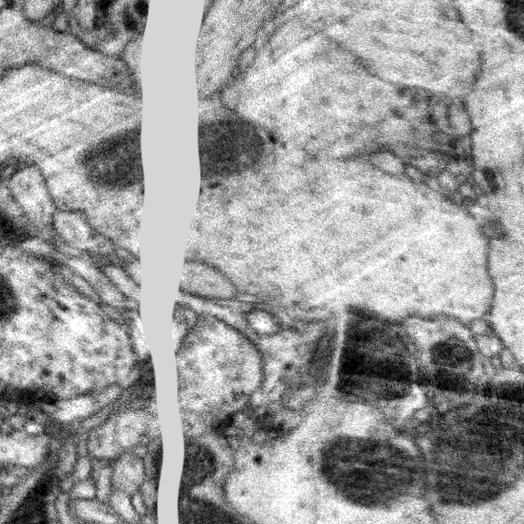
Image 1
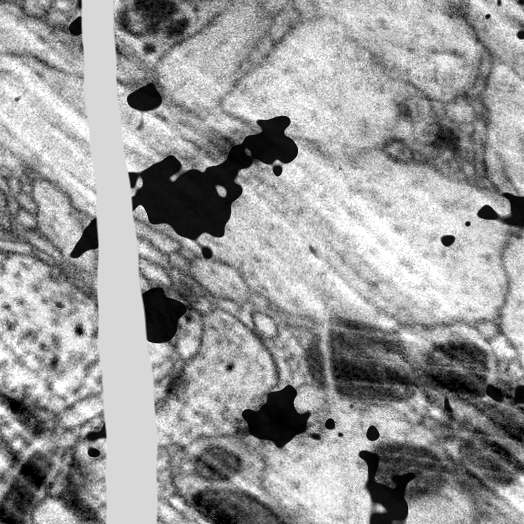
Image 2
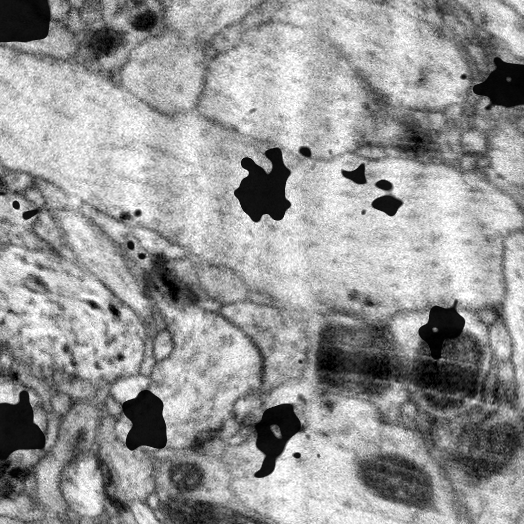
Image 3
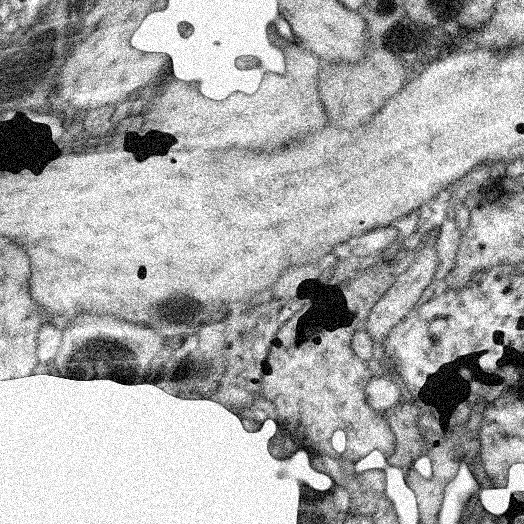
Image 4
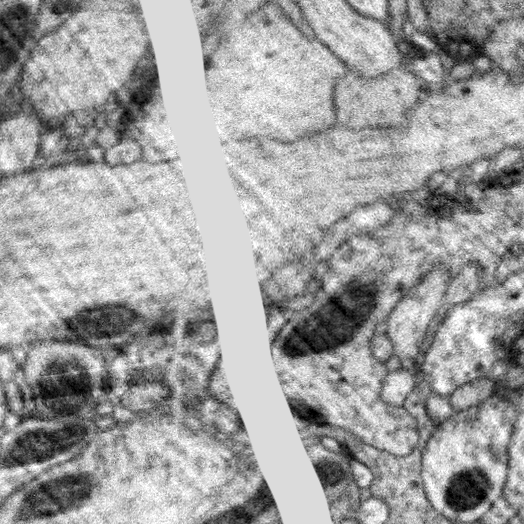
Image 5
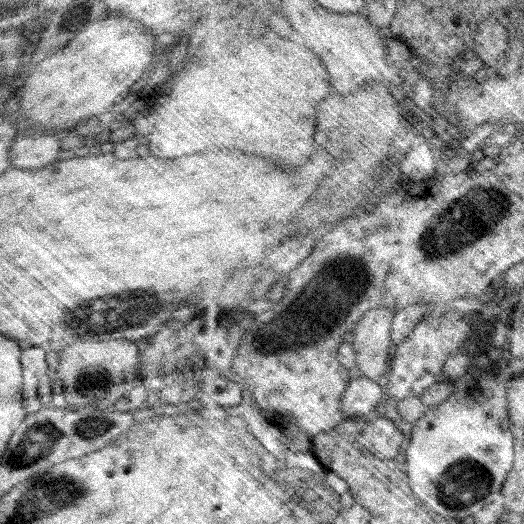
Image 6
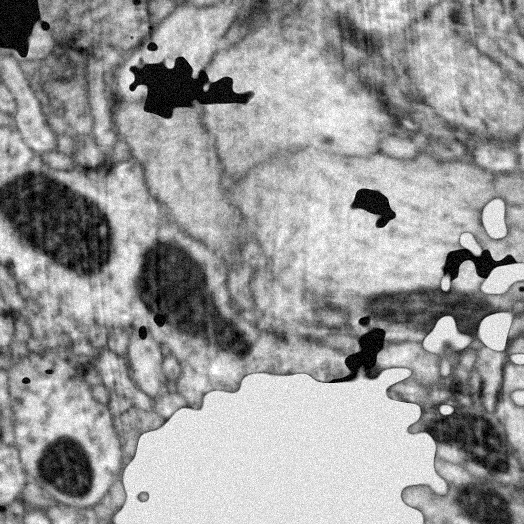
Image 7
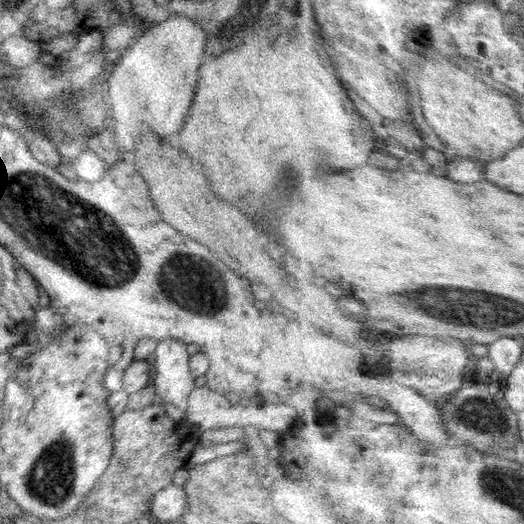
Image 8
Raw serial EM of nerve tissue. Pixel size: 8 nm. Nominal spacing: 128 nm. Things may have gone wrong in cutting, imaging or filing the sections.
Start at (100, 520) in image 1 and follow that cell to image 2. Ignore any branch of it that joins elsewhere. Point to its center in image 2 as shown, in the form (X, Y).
(53, 517)

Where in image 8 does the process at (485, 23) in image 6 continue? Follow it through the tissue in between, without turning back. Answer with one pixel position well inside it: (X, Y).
(17, 52)

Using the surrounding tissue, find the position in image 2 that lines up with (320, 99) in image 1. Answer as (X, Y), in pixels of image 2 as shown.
(341, 99)

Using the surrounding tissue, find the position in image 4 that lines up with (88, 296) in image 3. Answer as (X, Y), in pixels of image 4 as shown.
(439, 310)

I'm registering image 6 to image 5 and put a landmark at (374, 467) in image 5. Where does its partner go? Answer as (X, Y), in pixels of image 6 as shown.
(358, 480)

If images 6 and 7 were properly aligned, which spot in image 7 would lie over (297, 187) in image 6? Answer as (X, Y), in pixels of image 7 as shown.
(226, 178)

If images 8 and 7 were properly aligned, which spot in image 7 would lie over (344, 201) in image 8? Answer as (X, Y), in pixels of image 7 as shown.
(348, 196)

